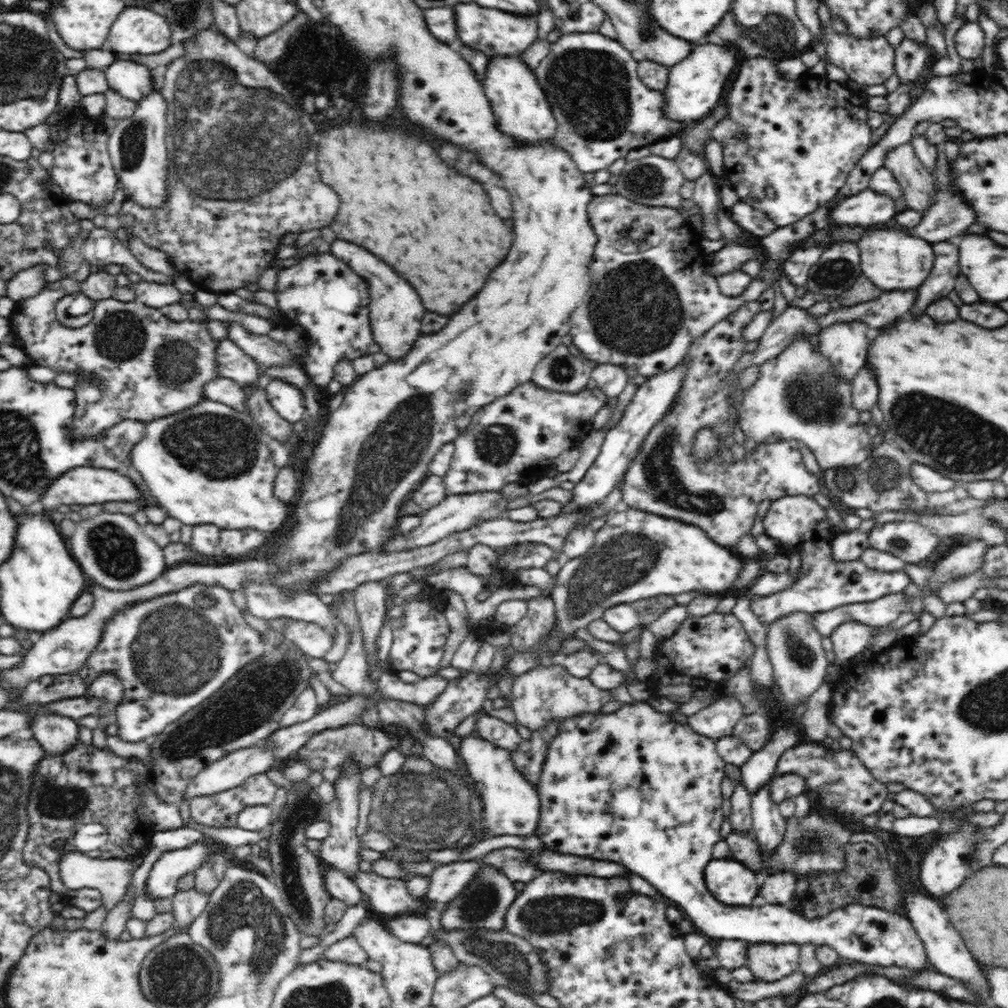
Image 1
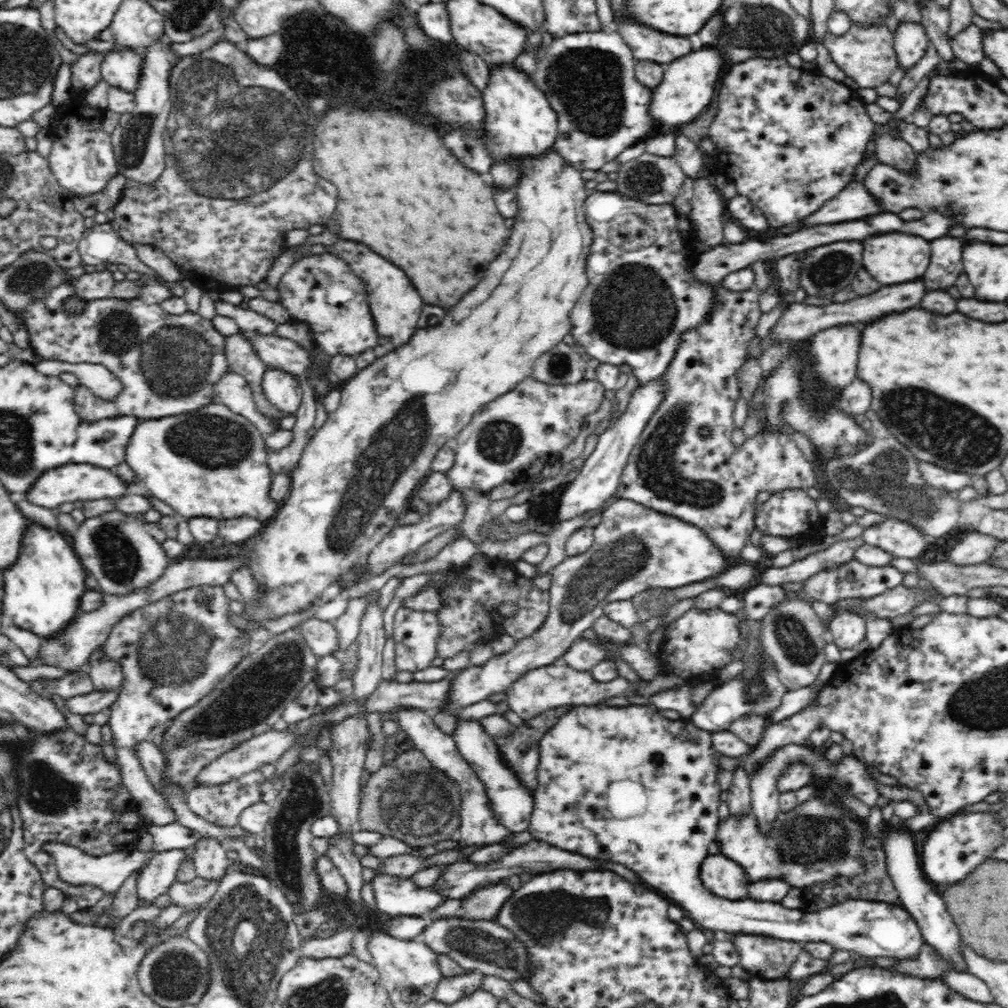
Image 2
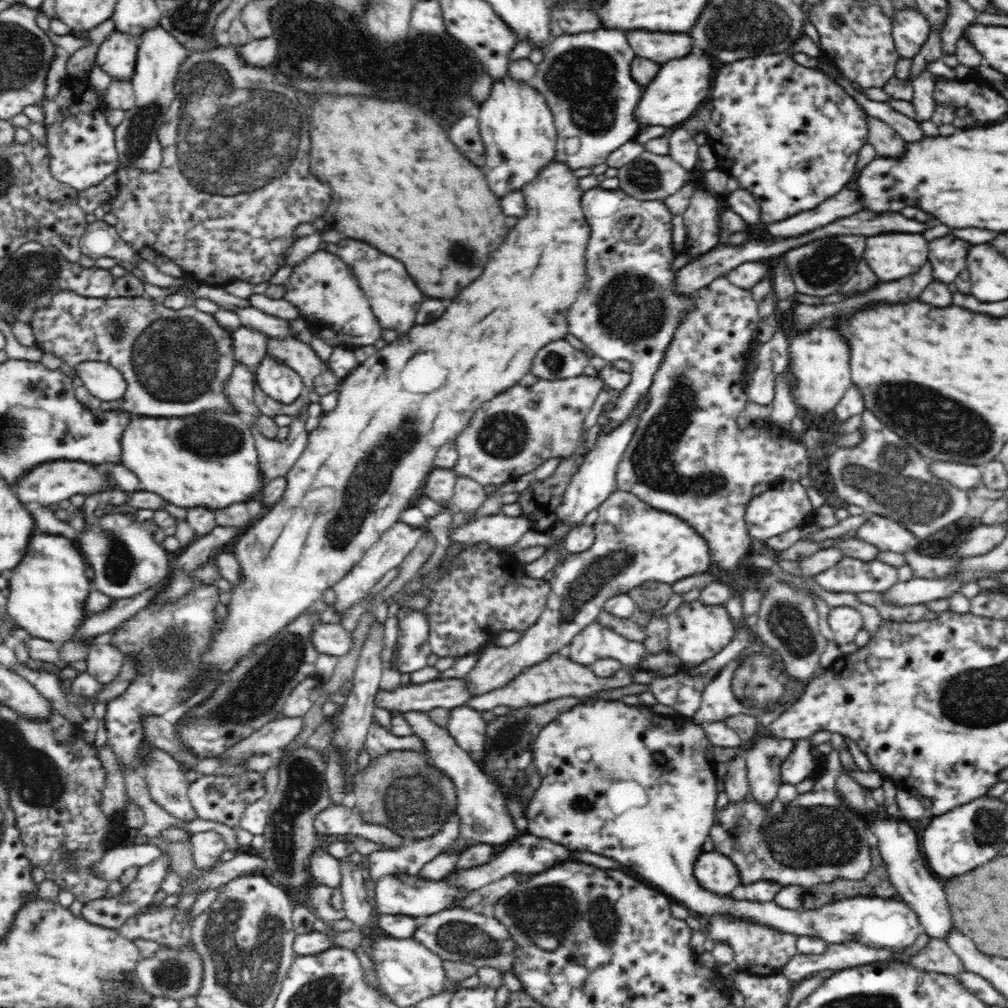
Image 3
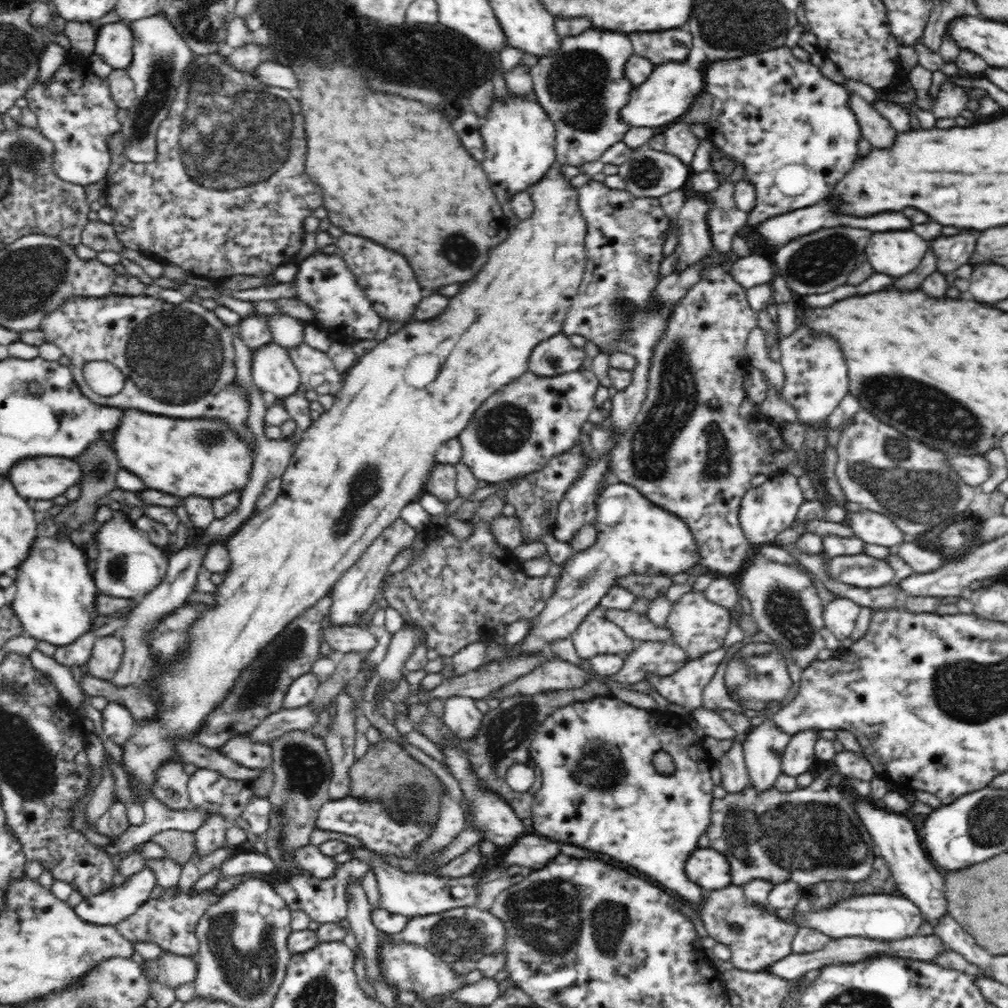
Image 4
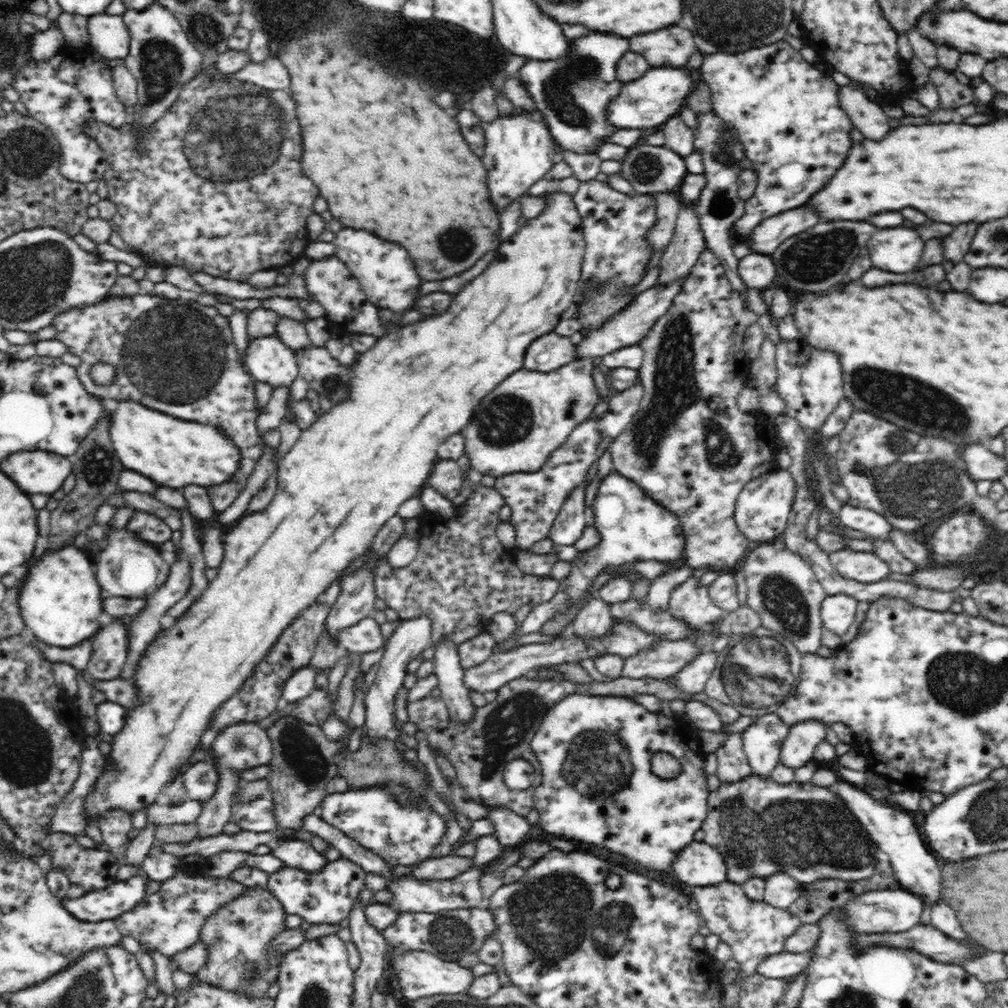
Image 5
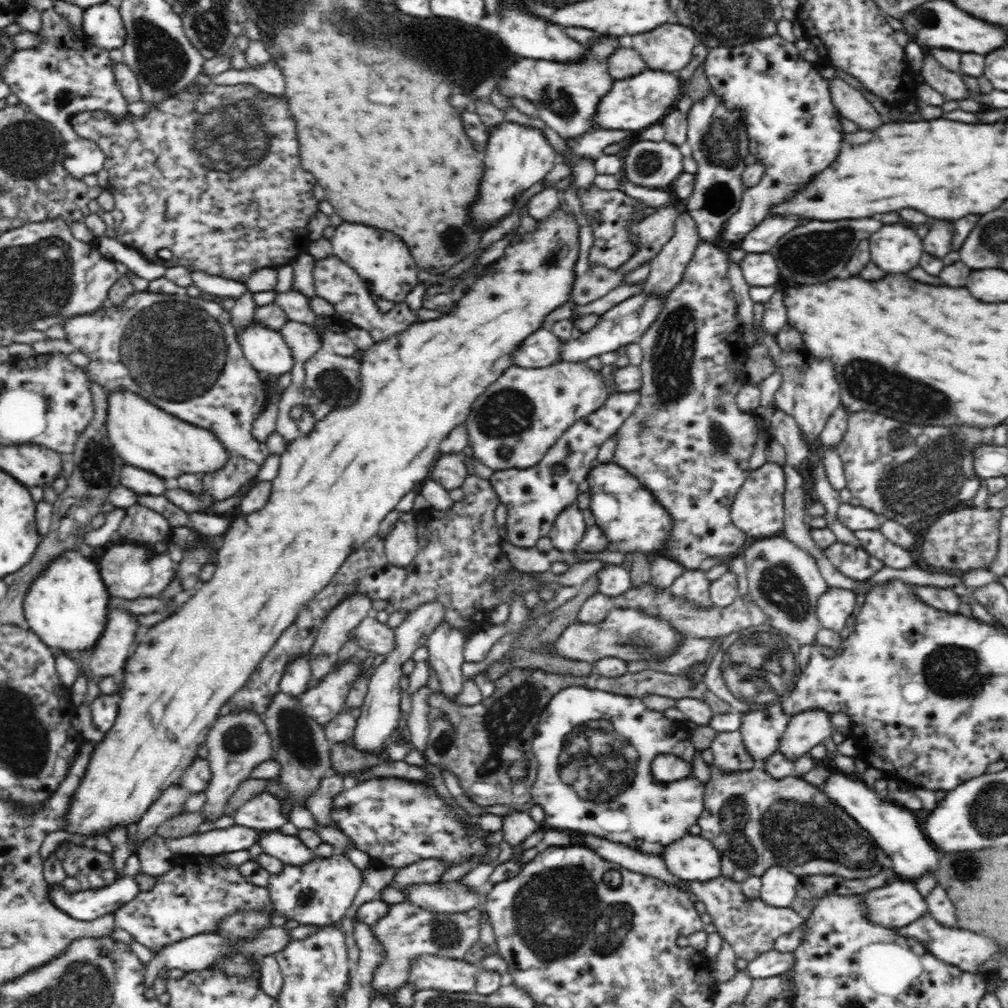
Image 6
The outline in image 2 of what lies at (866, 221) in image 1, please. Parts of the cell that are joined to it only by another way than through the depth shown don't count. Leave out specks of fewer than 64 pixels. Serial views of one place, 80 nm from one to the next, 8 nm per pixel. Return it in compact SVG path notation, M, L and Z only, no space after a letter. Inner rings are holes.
M852 179L842 192L831 198L814 214L798 220L795 224L802 225L802 228L819 224L838 224L850 220L862 220L882 212L884 212L882 206L874 202L874 197L868 196L868 189Z

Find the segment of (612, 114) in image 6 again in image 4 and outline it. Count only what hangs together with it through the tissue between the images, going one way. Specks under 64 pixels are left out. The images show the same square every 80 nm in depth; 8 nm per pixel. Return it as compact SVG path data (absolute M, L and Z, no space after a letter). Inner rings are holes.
M688 60L668 61L656 65L647 80L632 89L630 102L622 106L620 117L631 127L658 127L670 125L680 120L688 112L694 98L705 90L704 63L691 63Z

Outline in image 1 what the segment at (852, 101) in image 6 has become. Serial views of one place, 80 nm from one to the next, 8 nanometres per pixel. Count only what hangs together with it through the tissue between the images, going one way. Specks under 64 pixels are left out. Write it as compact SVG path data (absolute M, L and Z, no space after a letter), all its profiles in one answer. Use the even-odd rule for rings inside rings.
M905 143L893 149L886 154L884 158L884 167L888 168L890 172L897 178L898 184L901 188L901 194L903 194L905 210L915 210L916 212L922 212L928 210L934 202L936 202L936 185L934 182L937 180L935 175L932 175L927 171L927 168L920 162L920 159L916 157L915 149L912 144Z

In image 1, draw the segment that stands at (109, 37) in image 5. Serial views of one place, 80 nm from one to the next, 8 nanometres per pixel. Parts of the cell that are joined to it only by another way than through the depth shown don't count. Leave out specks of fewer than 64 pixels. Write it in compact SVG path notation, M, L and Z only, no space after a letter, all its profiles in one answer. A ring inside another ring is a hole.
M117 58L108 67L105 76L109 89L118 92L128 100L138 103L144 96L155 90L152 74L145 65Z

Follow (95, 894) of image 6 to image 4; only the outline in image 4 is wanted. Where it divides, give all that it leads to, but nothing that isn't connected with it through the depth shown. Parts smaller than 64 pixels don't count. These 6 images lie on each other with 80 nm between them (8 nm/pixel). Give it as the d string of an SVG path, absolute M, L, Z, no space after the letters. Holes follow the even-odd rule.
M144 867L133 874L120 886L114 886L102 894L84 898L74 908L74 912L86 922L95 925L114 926L124 918L132 916L139 906L150 900L150 892L156 886L156 875Z

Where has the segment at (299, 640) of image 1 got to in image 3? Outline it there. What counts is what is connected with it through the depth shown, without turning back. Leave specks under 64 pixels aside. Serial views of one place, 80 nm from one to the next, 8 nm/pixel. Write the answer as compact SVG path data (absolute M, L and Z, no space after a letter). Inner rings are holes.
M320 621L314 626L314 632L311 635L312 645L320 654L337 657L348 652L352 640L354 640L353 634L348 633L340 623L324 624Z

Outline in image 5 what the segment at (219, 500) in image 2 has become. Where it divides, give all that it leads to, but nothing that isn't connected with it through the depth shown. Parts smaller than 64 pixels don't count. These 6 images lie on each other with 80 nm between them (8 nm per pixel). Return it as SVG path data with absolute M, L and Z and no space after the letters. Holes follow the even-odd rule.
M120 400L118 407L111 413L109 419L109 435L115 453L118 455L124 469L134 470L146 475L158 487L167 487L173 490L182 490L185 487L196 485L210 489L228 482L238 466L240 466L240 449L228 439L218 427L202 424L196 421L185 421L157 410L152 410L133 400Z

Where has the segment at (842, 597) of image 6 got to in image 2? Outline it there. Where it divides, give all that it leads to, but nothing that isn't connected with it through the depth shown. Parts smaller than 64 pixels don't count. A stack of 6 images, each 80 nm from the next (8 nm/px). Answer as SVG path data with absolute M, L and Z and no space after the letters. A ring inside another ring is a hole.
M838 612L830 617L830 633L839 650L858 646L866 637L866 622L862 616L851 612Z

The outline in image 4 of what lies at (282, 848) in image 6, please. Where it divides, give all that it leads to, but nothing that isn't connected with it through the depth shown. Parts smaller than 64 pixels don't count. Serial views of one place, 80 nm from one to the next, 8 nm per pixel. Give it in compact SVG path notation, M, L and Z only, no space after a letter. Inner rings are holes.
M308 844L294 850L294 863L300 871L324 880L334 876L338 863L331 857L324 855L317 846Z

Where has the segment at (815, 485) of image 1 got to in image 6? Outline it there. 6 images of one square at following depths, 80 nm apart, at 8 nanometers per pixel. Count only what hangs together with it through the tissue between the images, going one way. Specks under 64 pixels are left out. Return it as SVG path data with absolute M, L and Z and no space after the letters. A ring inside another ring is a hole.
M701 241L696 250L694 250L694 256L690 258L686 270L684 270L682 280L665 296L664 306L662 306L658 318L652 322L652 326L640 337L638 343L642 348L643 359L639 365L642 373L639 404L636 406L633 416L626 418L625 424L618 429L618 438L612 460L618 466L625 468L632 476L639 479L642 487L650 491L654 499L670 514L673 530L666 545L667 550L665 553L666 556L683 565L687 570L697 570L701 562L707 558L719 558L721 563L728 564L733 557L743 552L750 541L747 535L743 534L733 524L730 515L736 494L751 472L749 464L752 452L754 452L756 438L758 438L758 425L756 425L754 418L750 416L750 412L743 412L736 405L736 394L745 383L748 383L748 373L743 367L746 355L740 354L740 350L744 350L744 346L742 346L744 342L742 342L743 333L737 317L737 302L734 298L732 285L730 285L727 277L729 260L728 252L724 251L724 249Z

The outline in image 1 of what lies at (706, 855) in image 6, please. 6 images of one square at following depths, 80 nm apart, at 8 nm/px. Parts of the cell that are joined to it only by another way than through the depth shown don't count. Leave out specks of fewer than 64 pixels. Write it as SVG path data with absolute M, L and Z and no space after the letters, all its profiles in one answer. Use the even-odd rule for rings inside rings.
M712 858L704 870L708 890L728 906L752 906L758 888L769 877L768 871L754 873L738 860Z

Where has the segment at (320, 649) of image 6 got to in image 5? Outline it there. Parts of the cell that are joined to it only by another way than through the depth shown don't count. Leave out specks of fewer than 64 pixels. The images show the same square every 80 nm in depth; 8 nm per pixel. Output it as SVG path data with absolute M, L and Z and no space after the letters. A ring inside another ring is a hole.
M360 568L341 578L337 601L330 608L325 623L331 640L337 646L340 630L355 626L373 615L377 599L374 576L371 568Z

